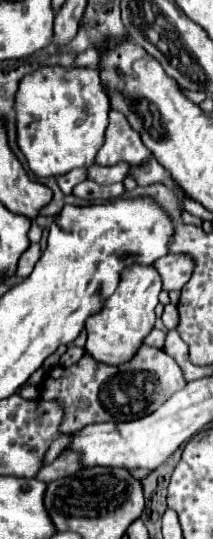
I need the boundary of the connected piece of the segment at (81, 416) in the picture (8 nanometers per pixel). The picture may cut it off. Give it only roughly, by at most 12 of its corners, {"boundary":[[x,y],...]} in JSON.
{"boundary":[[142,344],[132,360],[88,352],[54,366],[40,398],[60,432],[146,416],[184,388],[182,370]]}

